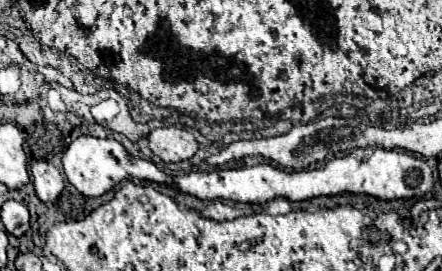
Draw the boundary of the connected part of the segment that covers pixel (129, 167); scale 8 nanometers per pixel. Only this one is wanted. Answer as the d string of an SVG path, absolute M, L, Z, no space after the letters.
M80 135L66 147L62 155L62 165L64 165L64 173L68 181L86 197L100 197L106 191L110 191L114 185L118 185L120 181L134 179L134 177L142 181L164 183L164 173L152 161L134 157L116 139L98 139L92 135Z

